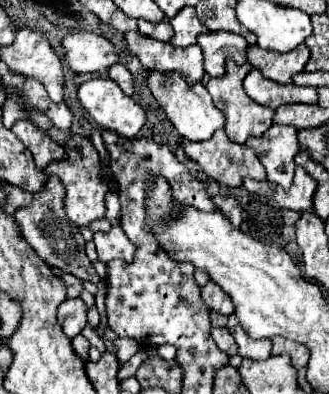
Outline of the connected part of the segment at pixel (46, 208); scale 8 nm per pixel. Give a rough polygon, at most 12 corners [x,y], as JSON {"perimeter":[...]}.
{"perimeter":[[64,185],[18,209],[24,239],[48,265],[98,283],[86,241],[64,211]]}

